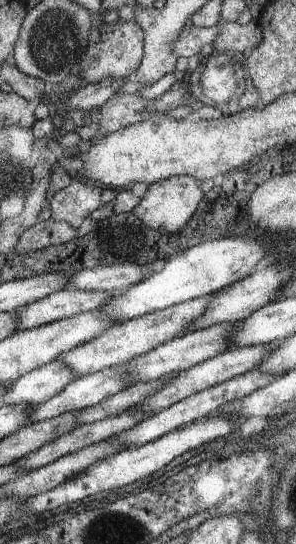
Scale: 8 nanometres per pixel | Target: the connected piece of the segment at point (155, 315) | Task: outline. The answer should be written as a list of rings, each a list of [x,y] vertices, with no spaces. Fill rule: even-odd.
[[[211,293],[200,296],[161,310],[151,311],[124,322],[118,322],[86,344],[74,348],[72,352],[62,354],[62,357],[58,357],[58,360],[66,362],[66,365],[69,365],[79,377],[93,374],[112,366],[123,365],[127,361],[133,360],[136,356],[141,356],[154,348],[158,348],[174,338],[184,336],[189,331],[189,328],[201,316],[205,315],[215,295],[215,293]]]

